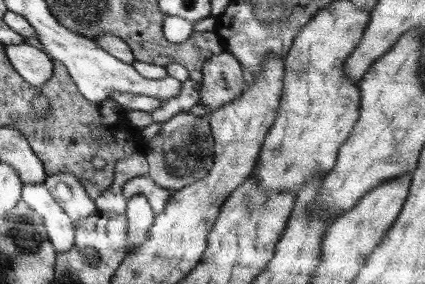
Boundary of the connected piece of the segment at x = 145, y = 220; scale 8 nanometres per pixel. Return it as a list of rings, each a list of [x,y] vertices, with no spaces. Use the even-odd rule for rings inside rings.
[[[137,194],[127,200],[124,214],[128,223],[127,237],[130,247],[128,253],[131,253],[148,238],[148,231],[153,225],[156,213],[148,199],[144,195]]]

